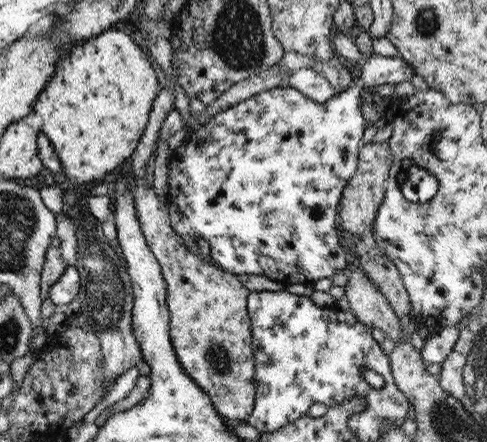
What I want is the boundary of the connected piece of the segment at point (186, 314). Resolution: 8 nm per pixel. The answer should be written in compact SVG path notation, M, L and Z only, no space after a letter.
M166 84L158 88L153 98L147 123L137 145L129 157L136 177L134 206L143 237L155 256L165 282L165 305L169 316L169 338L182 370L205 396L211 400L215 411L224 419L243 421L252 412L255 400L254 359L251 351L251 333L246 312L247 291L238 277L200 259L177 242L168 218L167 203L159 201L152 188L147 186L147 163L155 149L154 140L161 122L172 110L173 89Z

